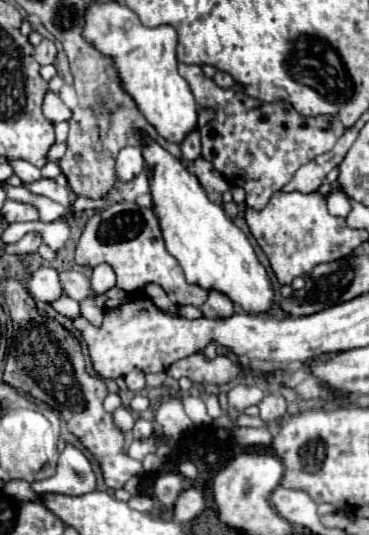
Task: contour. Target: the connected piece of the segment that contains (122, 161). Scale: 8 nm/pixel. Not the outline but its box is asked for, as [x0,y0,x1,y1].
[115,145,144,182]

